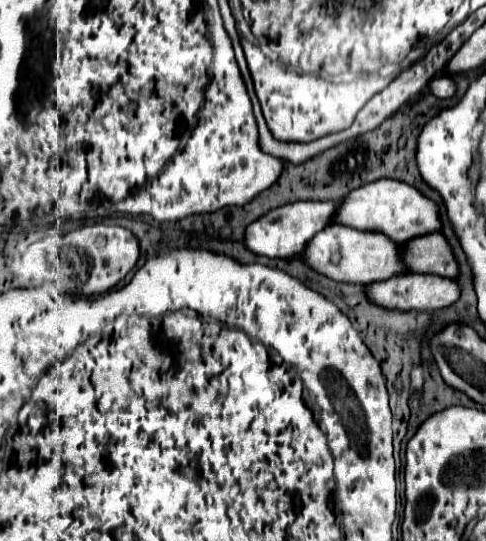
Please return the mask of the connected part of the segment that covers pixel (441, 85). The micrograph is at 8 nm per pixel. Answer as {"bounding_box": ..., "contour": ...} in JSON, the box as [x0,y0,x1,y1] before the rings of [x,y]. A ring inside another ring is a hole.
{"bounding_box":[429,76,457,98],"contour":[[[449,76],[433,78],[429,88],[431,88],[431,94],[435,94],[437,98],[453,98],[457,92],[457,84]]]}

